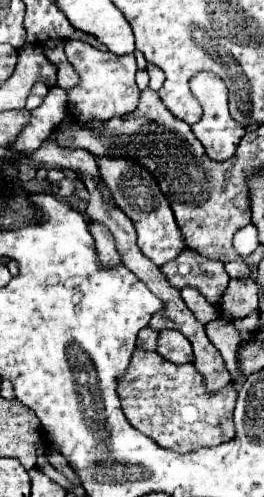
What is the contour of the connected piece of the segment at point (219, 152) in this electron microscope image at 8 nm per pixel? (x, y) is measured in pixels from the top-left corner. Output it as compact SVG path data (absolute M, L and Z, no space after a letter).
M198 73L190 81L190 89L204 109L202 119L196 125L192 125L194 135L200 139L200 143L206 149L206 155L210 159L214 159L214 161L230 159L236 153L240 139L244 137L244 127L238 121L234 121L228 111L228 89L224 87L224 81L220 77L216 77L214 73Z

